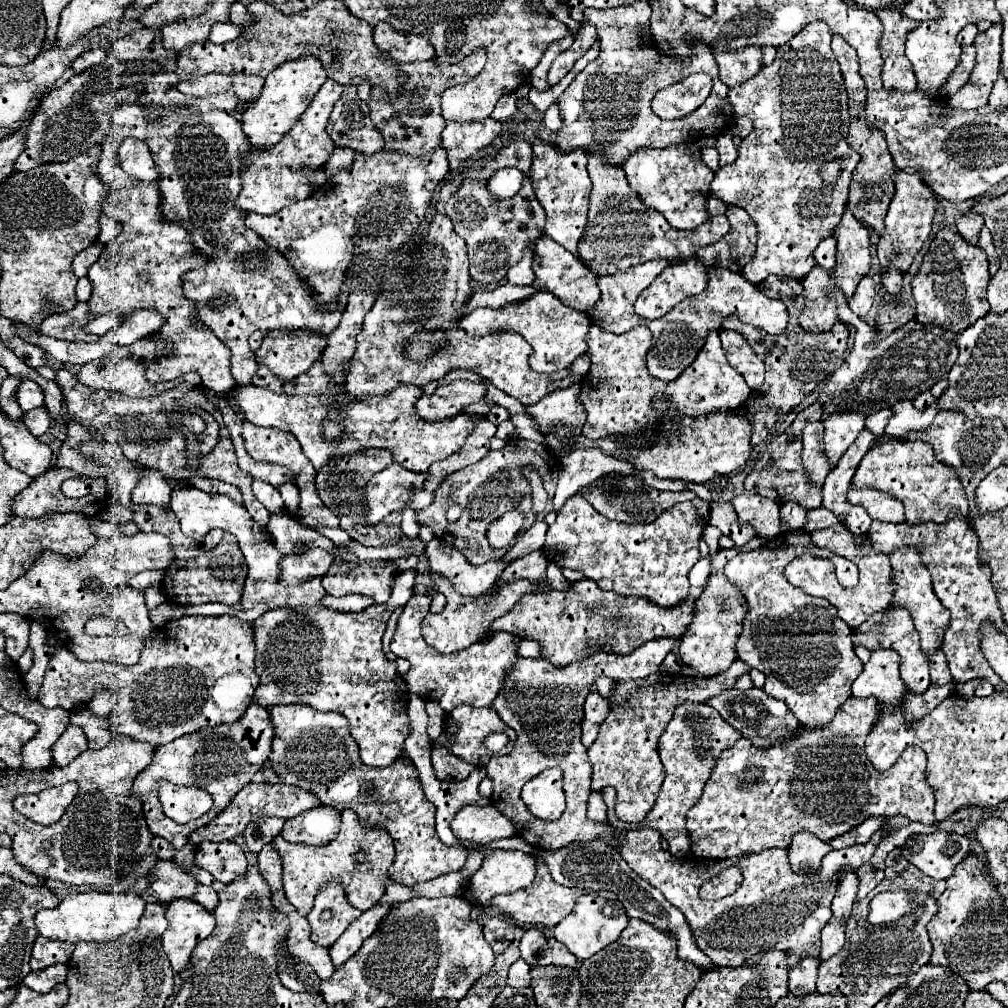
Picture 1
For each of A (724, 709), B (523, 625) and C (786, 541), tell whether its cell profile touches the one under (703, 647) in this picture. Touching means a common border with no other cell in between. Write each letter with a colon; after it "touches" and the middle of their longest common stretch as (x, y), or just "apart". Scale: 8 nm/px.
A: apart
B: touches (701, 593)
C: touches (742, 594)

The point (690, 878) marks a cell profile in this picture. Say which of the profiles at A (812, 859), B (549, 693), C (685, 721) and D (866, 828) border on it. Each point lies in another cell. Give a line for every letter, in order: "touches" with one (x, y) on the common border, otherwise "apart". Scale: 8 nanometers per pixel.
A: touches (803, 874)
B: touches (614, 838)
C: touches (638, 828)
D: touches (858, 843)

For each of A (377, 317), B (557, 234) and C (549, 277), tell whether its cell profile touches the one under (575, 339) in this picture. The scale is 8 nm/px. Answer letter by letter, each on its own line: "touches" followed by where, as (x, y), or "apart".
A: touches (531, 354)
B: apart
C: touches (562, 301)

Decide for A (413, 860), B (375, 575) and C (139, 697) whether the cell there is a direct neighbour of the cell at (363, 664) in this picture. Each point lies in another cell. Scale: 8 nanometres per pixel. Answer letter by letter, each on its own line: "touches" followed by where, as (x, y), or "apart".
A: touches (348, 726)
B: touches (390, 591)
C: touches (254, 662)

